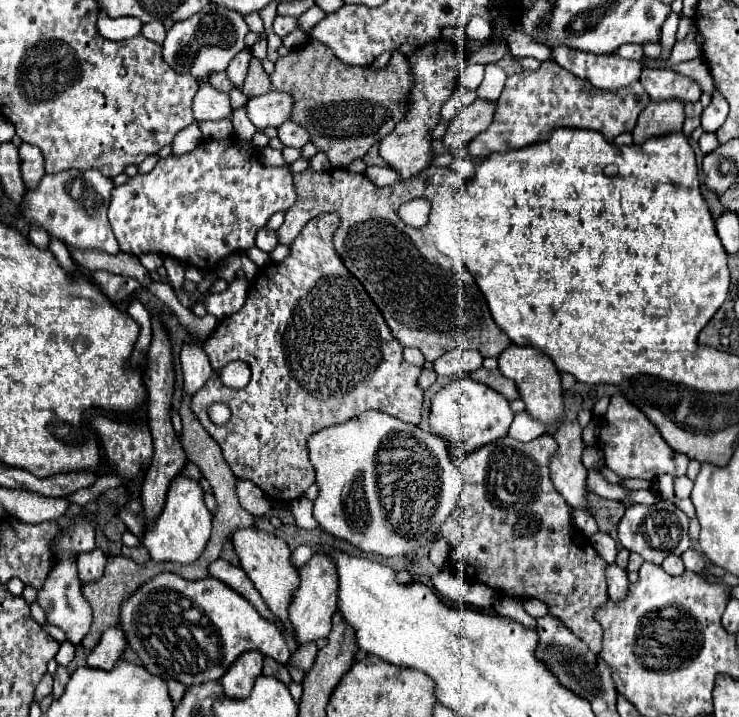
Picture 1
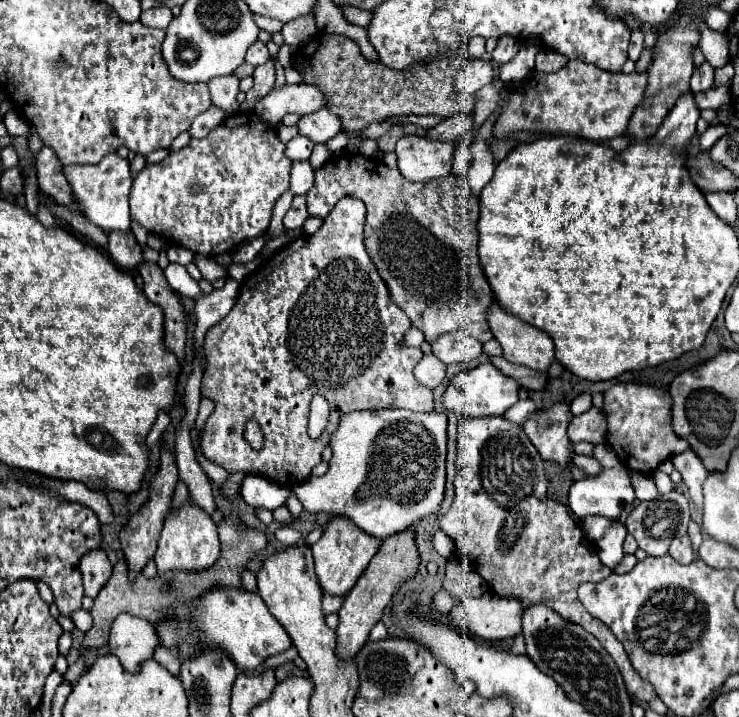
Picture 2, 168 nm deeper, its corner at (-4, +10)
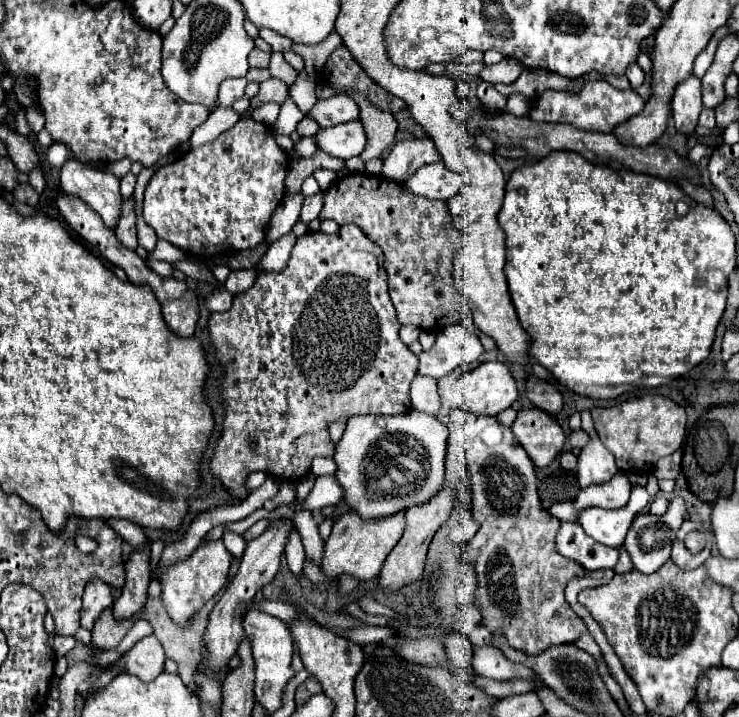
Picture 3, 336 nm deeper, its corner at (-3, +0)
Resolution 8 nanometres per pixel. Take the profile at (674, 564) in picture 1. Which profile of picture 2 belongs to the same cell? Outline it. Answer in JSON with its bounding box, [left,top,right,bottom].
[668,536,694,564]

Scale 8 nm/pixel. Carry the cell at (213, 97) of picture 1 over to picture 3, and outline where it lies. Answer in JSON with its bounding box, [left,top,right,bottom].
[219,78,247,106]

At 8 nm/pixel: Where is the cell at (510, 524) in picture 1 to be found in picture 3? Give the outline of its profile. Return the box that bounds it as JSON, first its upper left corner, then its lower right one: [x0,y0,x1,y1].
[449,408,587,656]

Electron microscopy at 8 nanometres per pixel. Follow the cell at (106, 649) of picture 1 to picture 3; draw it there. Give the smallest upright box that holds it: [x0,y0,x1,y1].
[113,636,165,682]

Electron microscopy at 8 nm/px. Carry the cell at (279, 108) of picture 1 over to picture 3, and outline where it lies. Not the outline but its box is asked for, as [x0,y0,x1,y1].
[309,94,359,128]

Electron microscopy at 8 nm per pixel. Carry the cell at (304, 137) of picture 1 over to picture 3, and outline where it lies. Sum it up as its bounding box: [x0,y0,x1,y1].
[315,120,367,158]

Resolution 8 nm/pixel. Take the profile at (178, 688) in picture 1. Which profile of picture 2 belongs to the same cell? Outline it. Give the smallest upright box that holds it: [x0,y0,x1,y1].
[154,648,182,676]

